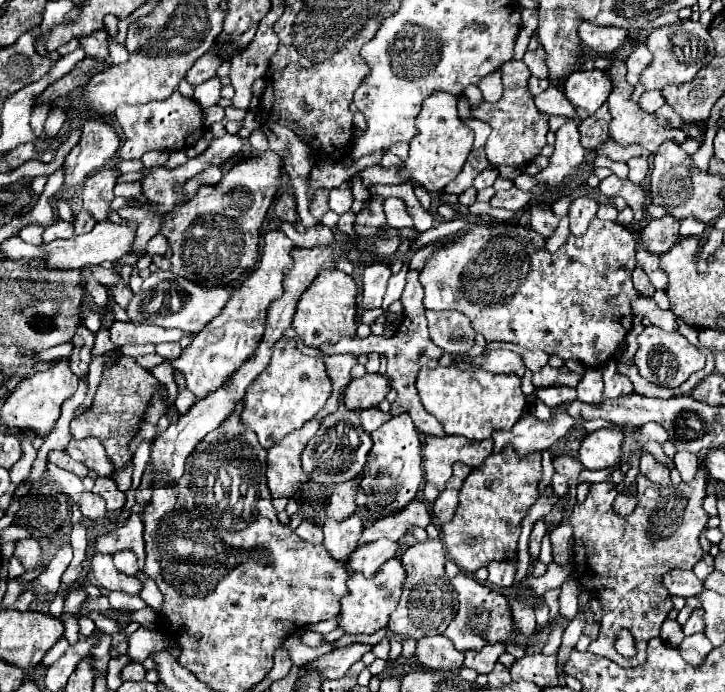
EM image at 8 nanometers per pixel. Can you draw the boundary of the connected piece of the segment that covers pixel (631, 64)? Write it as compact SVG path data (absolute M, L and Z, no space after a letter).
M637 44L637 46L633 48L631 56L627 58L627 82L629 82L631 86L637 86L637 84L639 84L639 76L641 76L641 72L651 64L651 60L653 60L653 56L651 56L651 52L647 50L645 44Z

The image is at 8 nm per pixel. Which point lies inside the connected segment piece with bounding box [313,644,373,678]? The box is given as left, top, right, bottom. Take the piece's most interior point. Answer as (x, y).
(335, 664)

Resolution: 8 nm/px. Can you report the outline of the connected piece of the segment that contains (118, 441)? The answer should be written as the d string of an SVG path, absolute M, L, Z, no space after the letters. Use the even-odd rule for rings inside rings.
M121 356L117 364L107 368L103 372L99 390L97 390L97 404L93 404L85 414L77 416L71 420L71 434L73 438L77 436L95 436L103 442L107 458L115 466L115 470L125 468L131 462L131 450L129 444L131 440L139 434L141 422L145 418L147 406L151 398L159 394L163 402L167 402L167 390L163 384L159 384L151 372L141 368L135 358L131 356Z

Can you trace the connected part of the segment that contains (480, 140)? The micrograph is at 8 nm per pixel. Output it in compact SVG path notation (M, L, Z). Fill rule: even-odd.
M463 118L463 122L475 132L475 144L473 144L473 148L483 148L487 136L491 134L491 126L485 124L485 122L481 122L481 120L475 120L475 118Z

